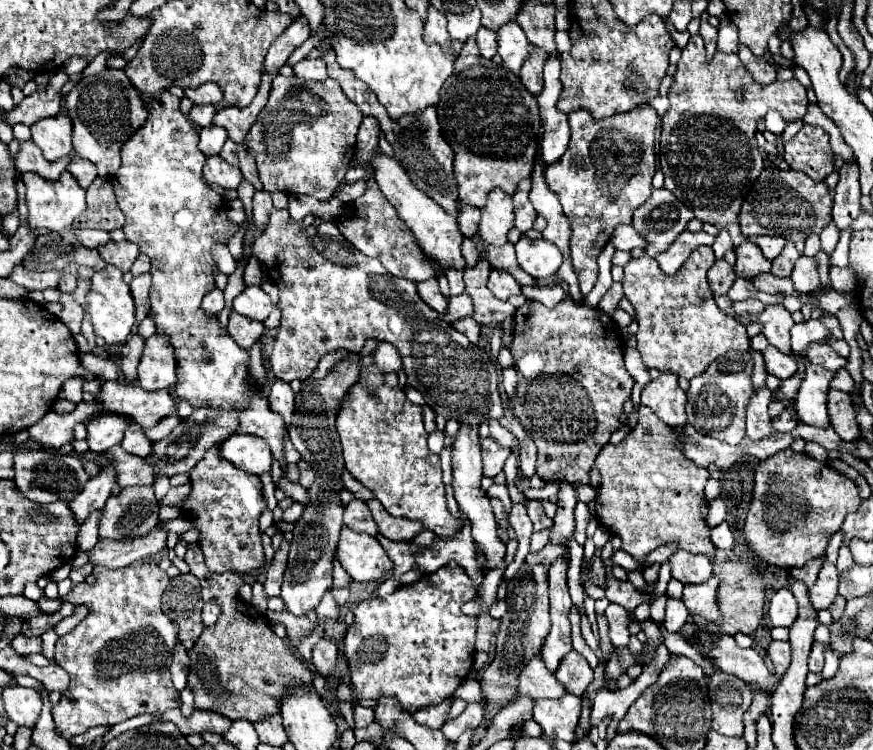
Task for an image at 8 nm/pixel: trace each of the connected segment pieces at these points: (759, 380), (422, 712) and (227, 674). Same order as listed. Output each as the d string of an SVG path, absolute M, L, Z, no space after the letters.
M751 351L751 355L753 355L753 359L755 359L755 369L753 369L753 385L755 385L755 391L759 391L759 387L763 387L763 385L765 385L765 377L767 377L765 367L763 367L765 363L763 363L761 353Z
M453 699L443 701L439 705L427 705L425 709L419 709L413 717L421 723L421 725L443 725L449 717L449 709L451 709Z
M197 543L187 547L185 561L191 573L201 581L203 599L215 599L221 607L219 621L213 627L205 627L199 641L187 651L191 659L187 687L195 695L195 709L215 711L231 721L247 719L251 723L279 713L281 689L285 689L285 685L299 683L311 687L311 669L291 653L291 647L283 639L273 633L263 613L237 597L237 589L245 583L241 573L209 573Z

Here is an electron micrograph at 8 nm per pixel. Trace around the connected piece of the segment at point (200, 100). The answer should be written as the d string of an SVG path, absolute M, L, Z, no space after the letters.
M199 85L197 89L183 89L185 91L185 97L191 99L195 105L217 105L223 97L221 97L221 89L217 89L217 85Z

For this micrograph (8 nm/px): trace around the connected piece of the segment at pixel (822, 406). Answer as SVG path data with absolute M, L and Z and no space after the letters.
M807 365L805 379L801 381L795 409L799 419L805 425L829 427L829 413L827 413L827 393L829 381L837 375L837 371L823 369L821 365Z

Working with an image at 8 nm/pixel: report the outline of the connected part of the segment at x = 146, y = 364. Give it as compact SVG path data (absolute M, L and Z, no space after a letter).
M151 335L145 341L145 349L139 363L139 385L145 391L169 389L177 381L173 349L161 335Z

